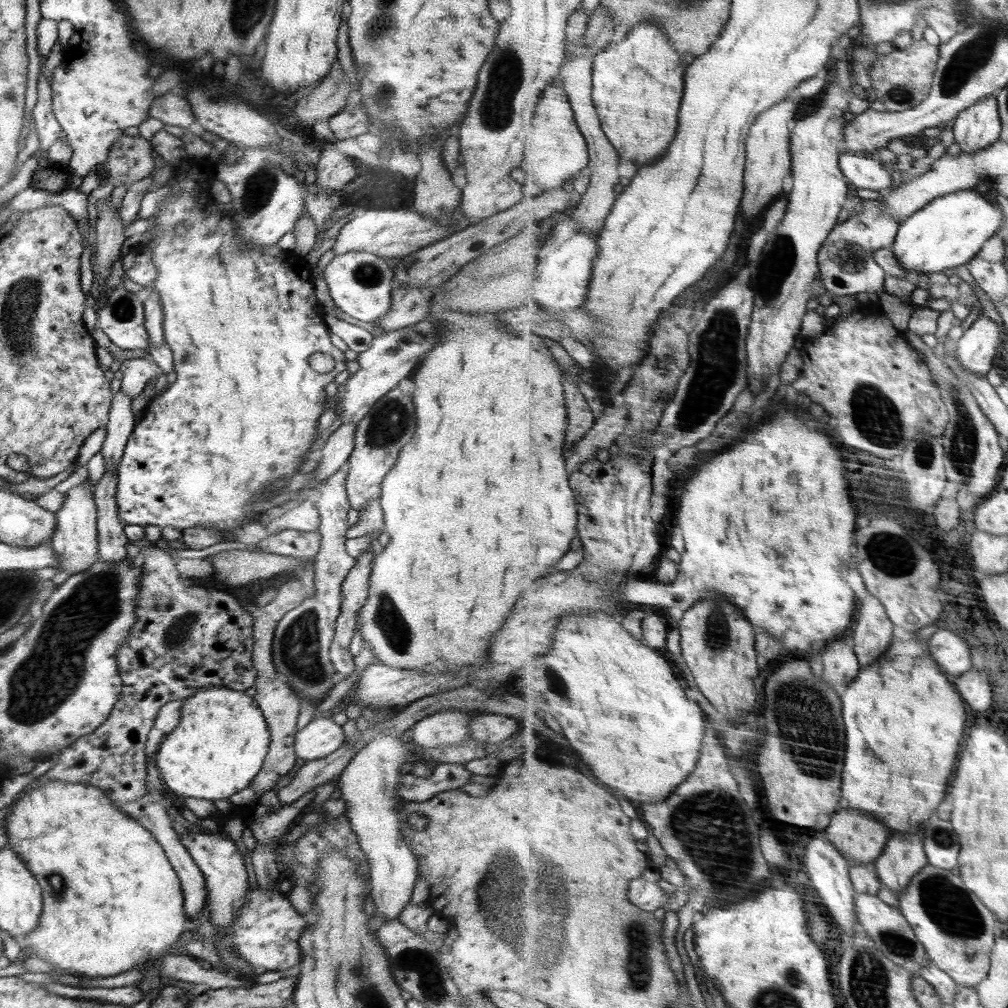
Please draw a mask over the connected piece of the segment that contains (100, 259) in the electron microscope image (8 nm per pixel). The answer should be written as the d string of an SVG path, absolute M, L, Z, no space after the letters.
M111 198L100 199L96 203L97 220L94 232L96 232L96 260L93 264L93 272L99 274L104 280L109 276L110 269L116 262L124 246L125 226L119 217L119 209L116 208Z

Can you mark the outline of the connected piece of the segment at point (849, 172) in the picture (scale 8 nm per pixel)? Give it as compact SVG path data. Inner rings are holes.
M846 152L841 156L841 167L856 188L882 191L894 184L892 174L868 152Z

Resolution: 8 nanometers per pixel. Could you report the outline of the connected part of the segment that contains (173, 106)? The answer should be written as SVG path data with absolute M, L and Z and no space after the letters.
M170 92L154 97L148 109L150 118L157 118L164 124L188 128L195 121L195 114L186 97Z

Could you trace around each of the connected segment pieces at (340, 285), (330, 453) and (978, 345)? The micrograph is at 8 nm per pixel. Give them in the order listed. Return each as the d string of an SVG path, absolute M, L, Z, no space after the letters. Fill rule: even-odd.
M364 251L338 254L323 268L323 275L335 306L357 323L377 322L388 312L395 272L382 257Z
M346 424L340 426L324 444L322 458L319 461L319 466L310 474L313 479L320 484L333 474L338 473L338 470L344 465L354 448L354 430L355 426Z
M980 315L958 341L959 363L973 374L988 376L988 372L995 367L997 356L1002 355L1006 339L1002 338L1000 326L992 318Z

